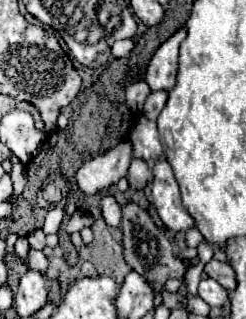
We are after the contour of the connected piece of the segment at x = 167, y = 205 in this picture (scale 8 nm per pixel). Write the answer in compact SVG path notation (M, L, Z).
M161 159L153 165L153 205L161 221L167 229L173 231L187 231L193 227L193 217L187 213L187 209L181 203L179 185L173 177L171 165Z

